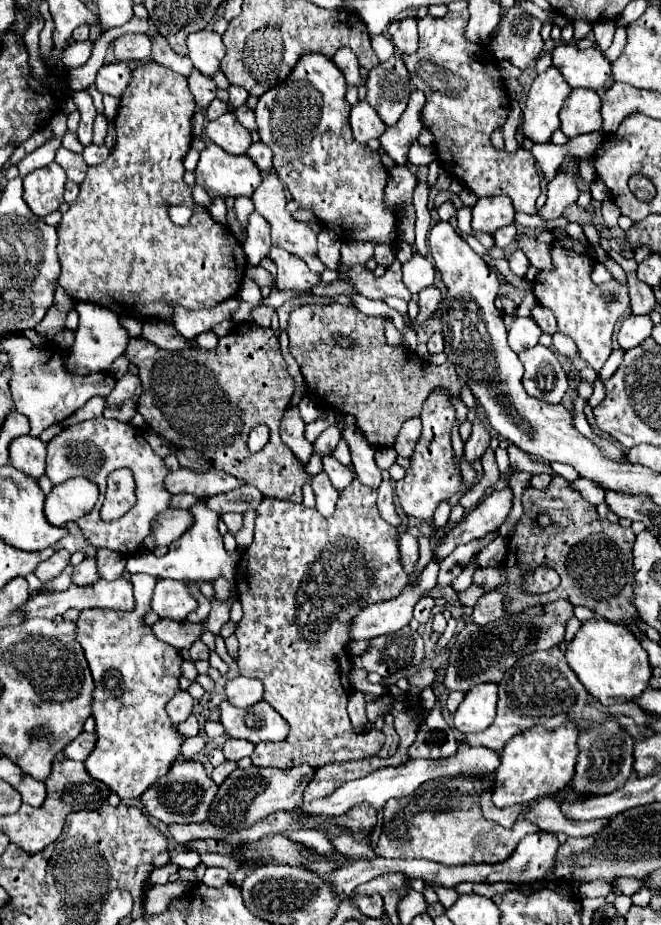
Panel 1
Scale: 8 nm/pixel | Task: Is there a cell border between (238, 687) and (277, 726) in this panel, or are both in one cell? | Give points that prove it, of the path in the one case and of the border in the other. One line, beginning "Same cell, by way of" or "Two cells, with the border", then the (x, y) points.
Two cells, with the border (225, 699), (232, 706), (236, 706), (236, 708), (249, 708), (250, 706), (254, 706), (256, 702), (260, 702), (260, 700), (263, 699)

